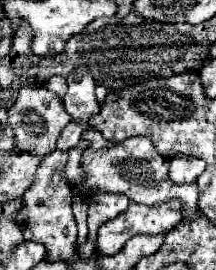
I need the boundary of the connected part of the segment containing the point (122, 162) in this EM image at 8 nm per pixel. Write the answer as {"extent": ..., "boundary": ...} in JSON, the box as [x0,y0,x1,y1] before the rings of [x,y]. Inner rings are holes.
{"extent":[72,128,200,218],"boundary":[[[88,128],[82,134],[82,140],[88,140],[88,148],[82,152],[82,170],[84,180],[72,186],[72,194],[80,194],[82,198],[90,198],[96,192],[120,192],[126,194],[132,202],[138,204],[158,204],[170,198],[180,198],[184,206],[184,218],[194,218],[200,214],[198,210],[198,190],[194,184],[174,184],[168,178],[168,160],[162,158],[150,138],[128,138],[124,142],[108,142],[94,128]]]}

